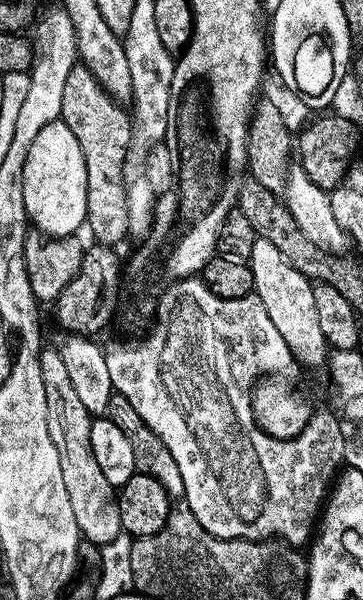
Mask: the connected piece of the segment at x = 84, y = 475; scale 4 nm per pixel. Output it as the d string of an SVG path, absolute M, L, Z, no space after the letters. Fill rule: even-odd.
M41 351L42 386L46 390L46 422L50 438L58 450L62 462L62 478L66 482L66 494L70 494L70 507L74 510L74 522L78 522L80 535L87 543L101 546L121 535L120 505L114 485L106 482L90 442L93 415L82 406L73 389L59 351Z

